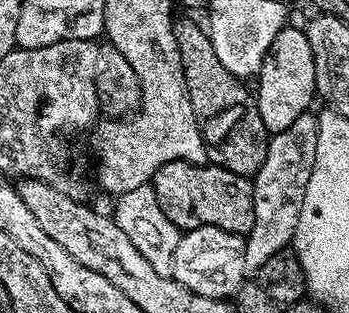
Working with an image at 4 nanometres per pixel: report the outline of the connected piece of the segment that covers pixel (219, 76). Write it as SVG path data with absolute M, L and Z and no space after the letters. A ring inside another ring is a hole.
M177 19L172 25L172 33L178 44L190 106L194 106L208 163L217 164L219 168L239 176L255 177L262 162L266 162L270 139L269 130L262 122L262 114L258 114L255 95L244 85L247 83L241 77L230 74L230 70L218 62L218 54L214 54L214 46L201 25L199 28L192 20Z

